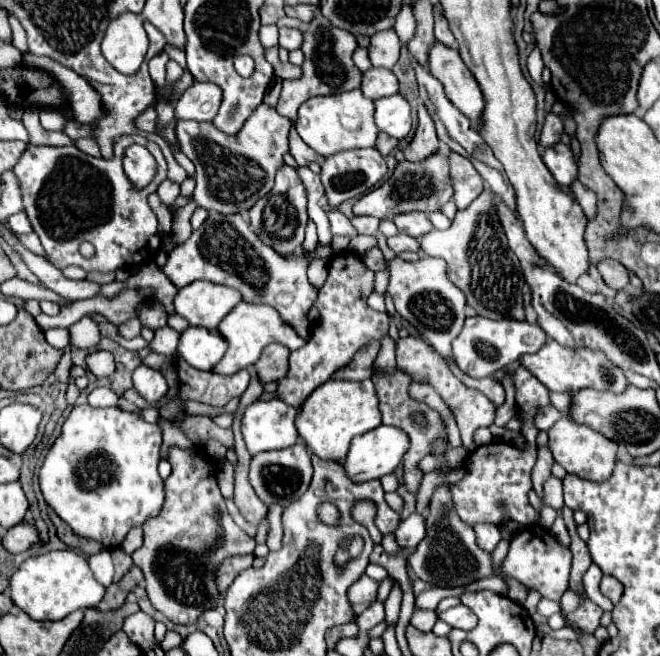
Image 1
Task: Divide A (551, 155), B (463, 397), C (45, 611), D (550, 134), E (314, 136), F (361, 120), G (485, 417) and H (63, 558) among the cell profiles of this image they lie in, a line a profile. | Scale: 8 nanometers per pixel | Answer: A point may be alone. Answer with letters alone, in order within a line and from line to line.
A
B G
C H
D
E F

